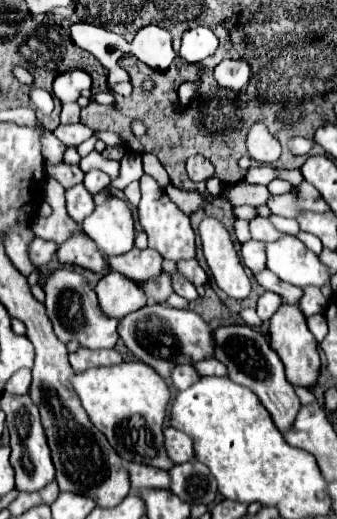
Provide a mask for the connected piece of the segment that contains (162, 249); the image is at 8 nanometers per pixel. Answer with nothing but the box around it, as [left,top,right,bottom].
[139,174,195,258]

